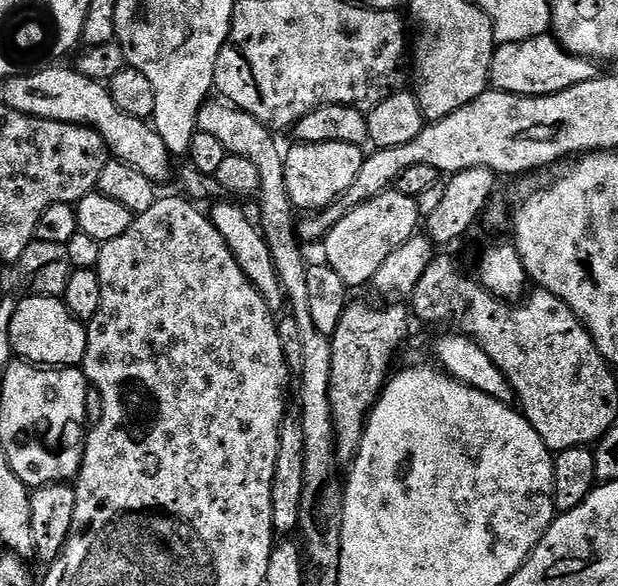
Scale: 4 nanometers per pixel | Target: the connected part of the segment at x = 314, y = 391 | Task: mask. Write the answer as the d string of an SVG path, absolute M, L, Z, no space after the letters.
M221 98L207 99L198 111L198 131L213 134L224 145L226 153L240 158L248 158L248 162L260 170L260 186L256 193L259 200L258 212L262 215L260 227L262 235L268 242L268 250L272 254L272 262L276 262L276 274L282 283L282 291L286 293L288 308L291 308L292 319L300 326L300 350L304 353L304 366L300 373L302 381L298 384L298 401L296 407L302 414L304 426L304 498L313 502L326 488L330 475L336 465L336 449L334 447L334 419L332 418L332 402L328 398L328 390L332 382L332 346L330 337L320 334L312 323L312 313L308 307L308 259L302 253L303 241L298 239L296 231L296 209L292 198L288 198L288 185L284 183L283 149L278 149L275 133L252 114L240 110L235 104L227 104Z

